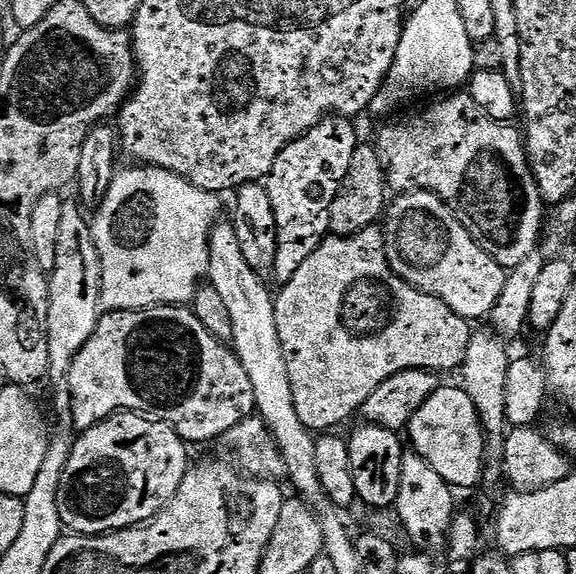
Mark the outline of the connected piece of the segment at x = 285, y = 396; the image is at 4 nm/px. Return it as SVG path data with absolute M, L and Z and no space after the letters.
M216 224L211 231L209 243L209 263L207 264L209 283L217 287L229 311L229 319L233 319L233 331L230 340L233 342L235 354L241 359L245 373L249 375L249 383L253 383L253 395L258 416L267 422L267 428L275 439L275 447L283 456L283 469L285 477L291 480L294 492L308 502L315 503L323 497L323 488L317 479L317 459L315 458L315 437L312 430L306 429L297 415L297 407L293 403L293 387L289 383L289 367L285 367L285 355L281 351L281 339L277 335L277 319L275 318L275 298L272 290L267 290L267 285L260 274L245 263L245 254L241 251L241 243L237 243L237 231L234 224Z

